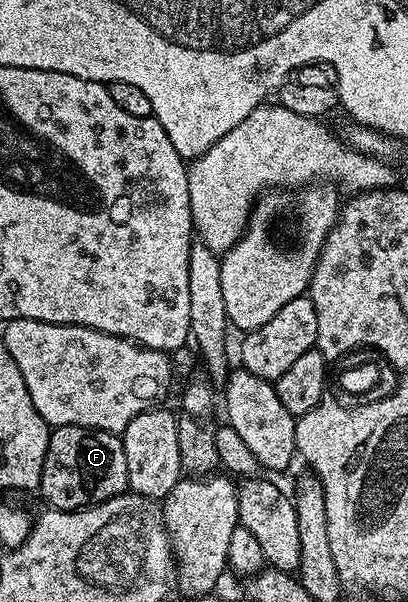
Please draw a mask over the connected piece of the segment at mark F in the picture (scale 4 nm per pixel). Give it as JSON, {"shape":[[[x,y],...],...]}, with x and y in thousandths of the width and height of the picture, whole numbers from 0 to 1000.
{"shape":[[[140,708],[127,713],[93,812],[118,842],[211,847],[216,841],[314,819],[314,797],[294,723],[270,721],[265,714],[223,714],[216,708]]]}

